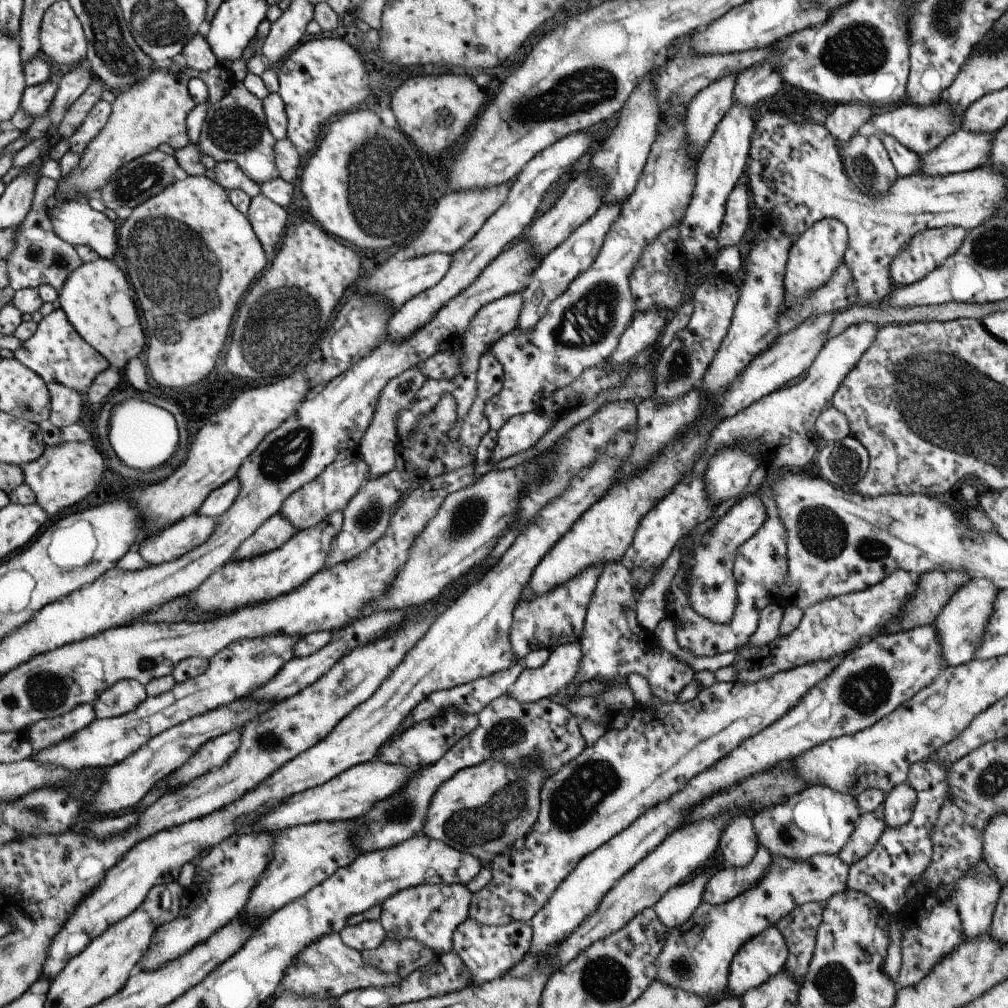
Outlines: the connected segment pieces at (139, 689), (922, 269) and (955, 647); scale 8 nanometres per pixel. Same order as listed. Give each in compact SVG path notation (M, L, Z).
M121 679L92 702L95 719L115 718L131 712L146 697L144 686L135 679Z
M941 227L938 229L925 229L922 233L913 236L910 243L891 261L890 279L894 286L902 287L921 280L942 260L954 254L954 250L964 241L967 230L961 227Z
M973 577L967 584L960 586L947 604L944 604L931 626L935 627L940 642L940 655L943 655L947 667L965 664L974 658L998 592L998 588L990 580Z

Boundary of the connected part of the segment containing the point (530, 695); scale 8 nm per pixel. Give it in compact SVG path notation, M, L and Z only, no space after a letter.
M578 641L557 645L539 668L523 668L508 694L518 703L550 698L574 680L581 659Z

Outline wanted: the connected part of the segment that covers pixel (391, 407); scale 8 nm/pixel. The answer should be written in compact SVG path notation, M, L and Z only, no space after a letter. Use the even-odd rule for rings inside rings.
M412 366L398 374L395 378L389 379L387 384L381 389L377 402L374 405L371 420L359 442L355 444L357 451L367 465L367 478L381 476L394 467L395 448L397 448L399 442L398 434L396 433L398 414L412 405L416 392L423 386L426 380L426 376L421 371L418 371L417 366Z

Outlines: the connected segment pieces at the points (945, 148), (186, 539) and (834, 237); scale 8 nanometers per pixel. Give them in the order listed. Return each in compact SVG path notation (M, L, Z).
M963 131L946 136L933 150L920 156L917 175L946 175L968 171L983 165L991 152L992 134Z
M194 513L143 540L135 550L152 565L169 562L203 544L213 532L217 518Z
M821 219L796 237L788 250L782 300L787 305L797 305L800 301L811 297L818 288L827 284L838 266L842 265L847 241L845 226L835 219Z

